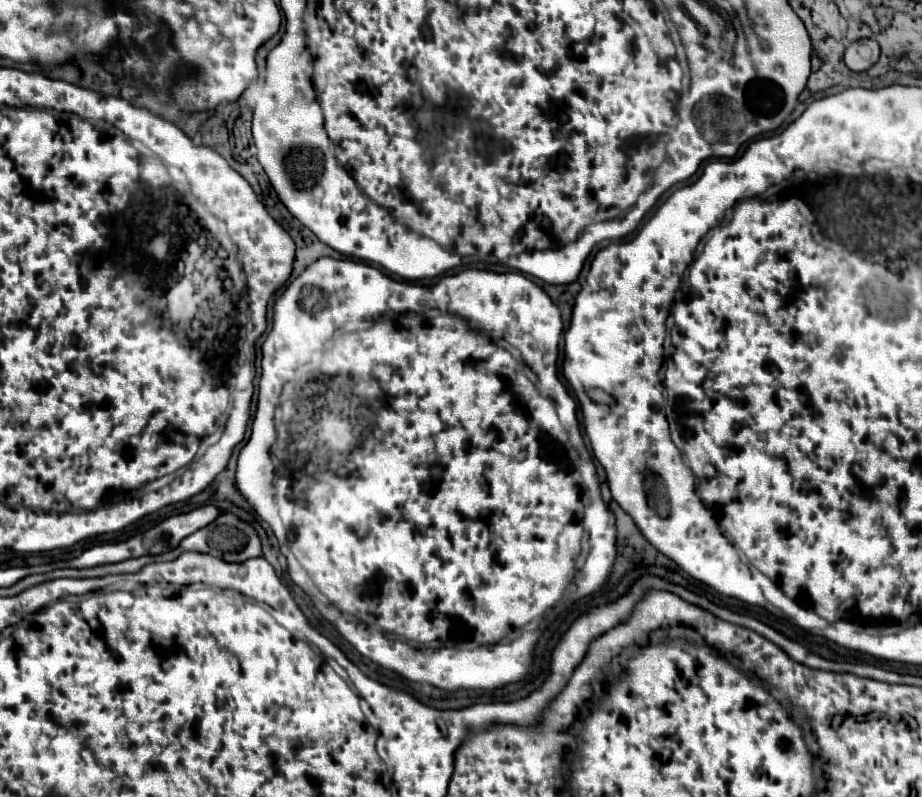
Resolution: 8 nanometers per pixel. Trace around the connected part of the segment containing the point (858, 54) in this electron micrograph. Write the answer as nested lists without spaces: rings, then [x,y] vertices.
[[[858,40],[852,42],[846,52],[844,52],[844,62],[852,72],[864,72],[868,70],[872,64],[876,64],[880,56],[880,46],[876,40]]]

